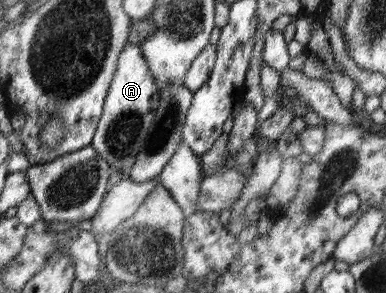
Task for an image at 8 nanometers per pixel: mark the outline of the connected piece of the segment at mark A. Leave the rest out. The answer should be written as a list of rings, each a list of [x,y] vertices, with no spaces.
[[[138,44],[124,46],[91,143],[98,154],[107,159],[113,171],[118,169],[128,177],[132,166],[135,165],[136,156],[143,149],[158,107],[159,85],[152,75],[146,56],[143,55],[142,47]]]

